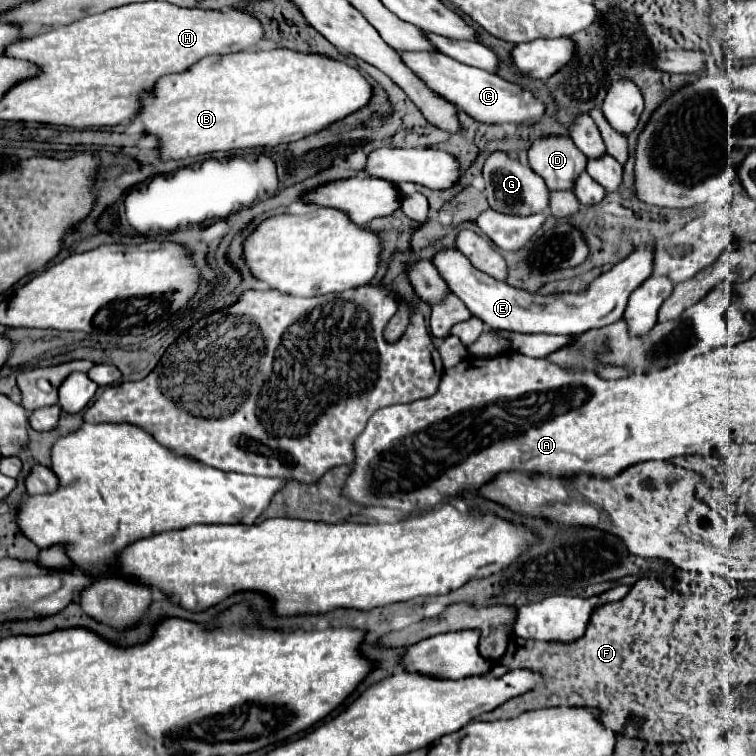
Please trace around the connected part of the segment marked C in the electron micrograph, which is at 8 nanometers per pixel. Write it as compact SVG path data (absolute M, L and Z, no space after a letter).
M398 50L398 56L432 92L450 100L458 110L470 114L472 118L480 122L488 122L488 124L528 122L532 124L532 122L538 122L544 112L542 104L528 90L522 90L520 86L510 84L492 72L478 70L474 66L456 62L454 58L448 58L440 52L402 52Z

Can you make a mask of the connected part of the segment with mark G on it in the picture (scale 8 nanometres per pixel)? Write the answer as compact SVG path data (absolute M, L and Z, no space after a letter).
M492 152L482 168L482 176L486 180L486 198L490 208L516 216L530 216L544 212L550 204L550 190L544 180L526 164L510 158L506 152Z

